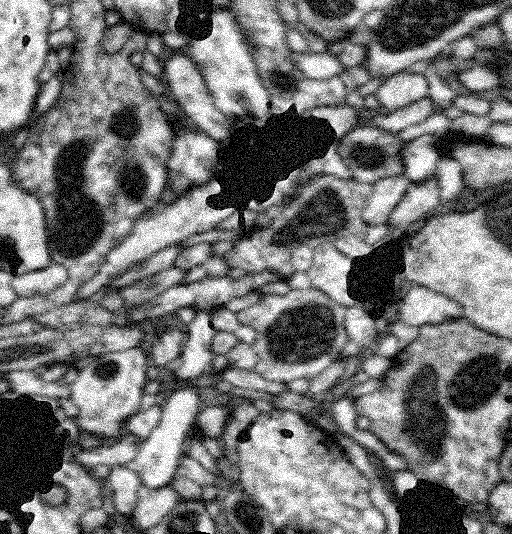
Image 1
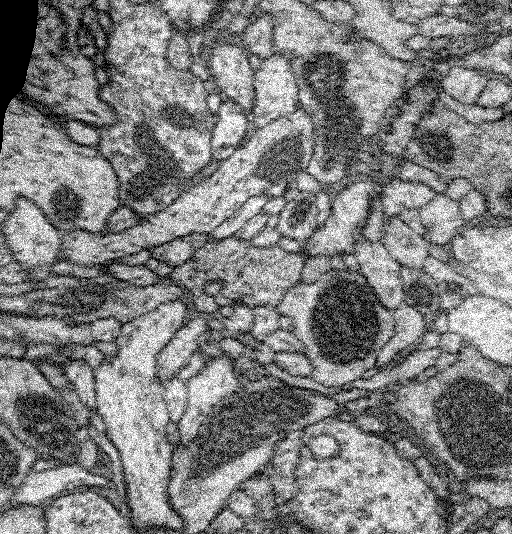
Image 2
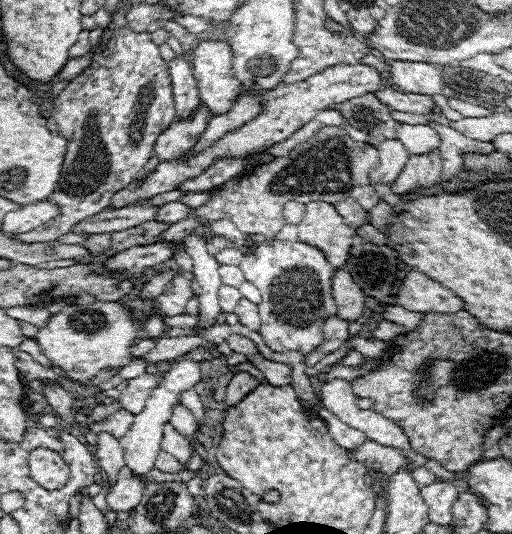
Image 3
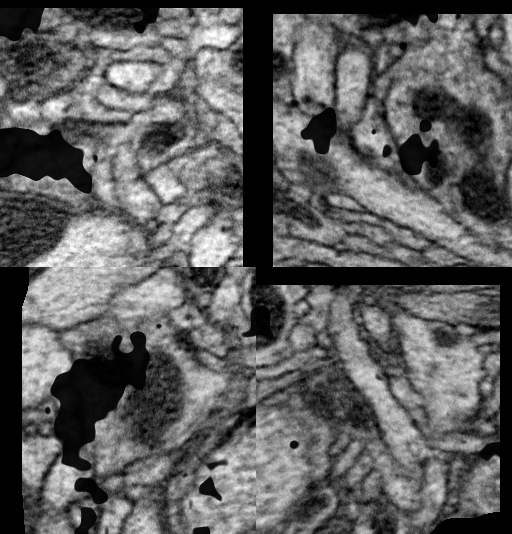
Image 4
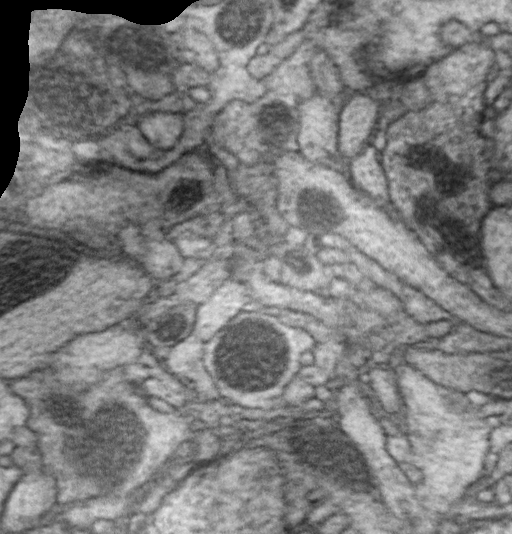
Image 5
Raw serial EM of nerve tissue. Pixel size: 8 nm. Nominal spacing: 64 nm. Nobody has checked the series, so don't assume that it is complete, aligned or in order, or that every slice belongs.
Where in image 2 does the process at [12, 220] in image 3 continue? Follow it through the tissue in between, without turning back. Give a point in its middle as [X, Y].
[126, 218]

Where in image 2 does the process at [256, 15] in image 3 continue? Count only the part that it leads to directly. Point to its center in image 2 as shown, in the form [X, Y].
[276, 90]

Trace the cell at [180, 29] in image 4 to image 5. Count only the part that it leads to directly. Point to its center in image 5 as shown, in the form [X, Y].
[185, 77]

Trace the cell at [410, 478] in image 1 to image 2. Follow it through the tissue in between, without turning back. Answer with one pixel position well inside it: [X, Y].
[500, 495]

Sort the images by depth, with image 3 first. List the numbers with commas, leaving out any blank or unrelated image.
3, 1, 4, 5, 2

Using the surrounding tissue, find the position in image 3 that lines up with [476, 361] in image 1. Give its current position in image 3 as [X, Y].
[484, 354]

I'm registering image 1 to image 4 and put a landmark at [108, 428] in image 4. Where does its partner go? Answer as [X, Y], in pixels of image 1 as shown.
[472, 453]

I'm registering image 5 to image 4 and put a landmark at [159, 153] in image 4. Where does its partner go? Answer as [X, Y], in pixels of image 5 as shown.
[186, 208]

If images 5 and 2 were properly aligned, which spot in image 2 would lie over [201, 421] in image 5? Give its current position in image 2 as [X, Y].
[386, 393]

